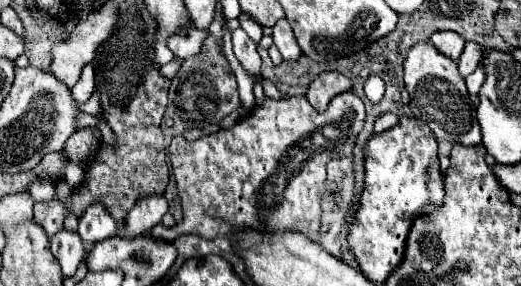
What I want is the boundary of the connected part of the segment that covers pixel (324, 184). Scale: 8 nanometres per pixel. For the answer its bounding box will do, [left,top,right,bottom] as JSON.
[149,92,363,256]

